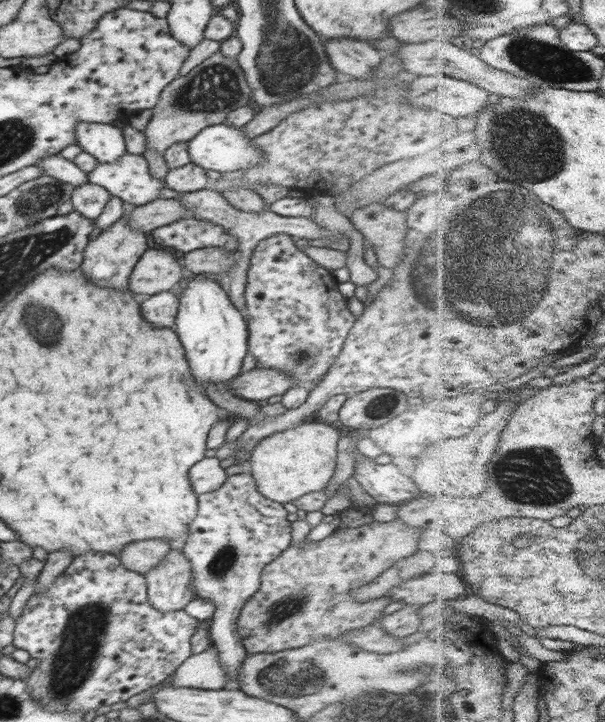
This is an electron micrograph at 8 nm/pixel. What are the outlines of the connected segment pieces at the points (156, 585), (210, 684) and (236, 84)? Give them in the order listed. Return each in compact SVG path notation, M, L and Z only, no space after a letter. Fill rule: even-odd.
M172 549L166 558L156 568L149 570L145 576L147 582L147 596L150 605L158 611L168 613L169 611L183 610L197 598L193 588L193 574L190 561L183 551Z
M212 646L205 651L190 655L173 674L171 682L176 688L195 688L202 690L220 690L228 688L227 672L221 667L217 649Z
M218 52L190 73L178 75L162 89L150 122L143 131L146 150L163 153L173 144L188 142L204 128L225 123L229 112L251 103L251 90L242 67L236 58L224 57Z

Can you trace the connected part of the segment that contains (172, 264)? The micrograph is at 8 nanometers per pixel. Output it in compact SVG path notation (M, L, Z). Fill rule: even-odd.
M149 249L134 265L128 289L137 297L147 297L177 288L182 268L171 253Z

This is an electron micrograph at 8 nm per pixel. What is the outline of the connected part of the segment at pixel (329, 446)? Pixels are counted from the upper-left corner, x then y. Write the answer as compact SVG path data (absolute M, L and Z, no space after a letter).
M312 418L288 428L282 432L275 432L272 436L261 440L250 454L250 474L258 488L258 492L269 500L274 500L279 504L294 503L296 499L304 497L312 492L326 489L336 468L336 445L340 440L338 425L321 422Z

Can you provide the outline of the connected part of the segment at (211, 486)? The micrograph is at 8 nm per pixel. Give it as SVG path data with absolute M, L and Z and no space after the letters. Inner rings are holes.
M204 457L200 462L194 464L189 471L190 486L198 495L208 494L222 488L228 476L222 466L220 459L216 457Z

